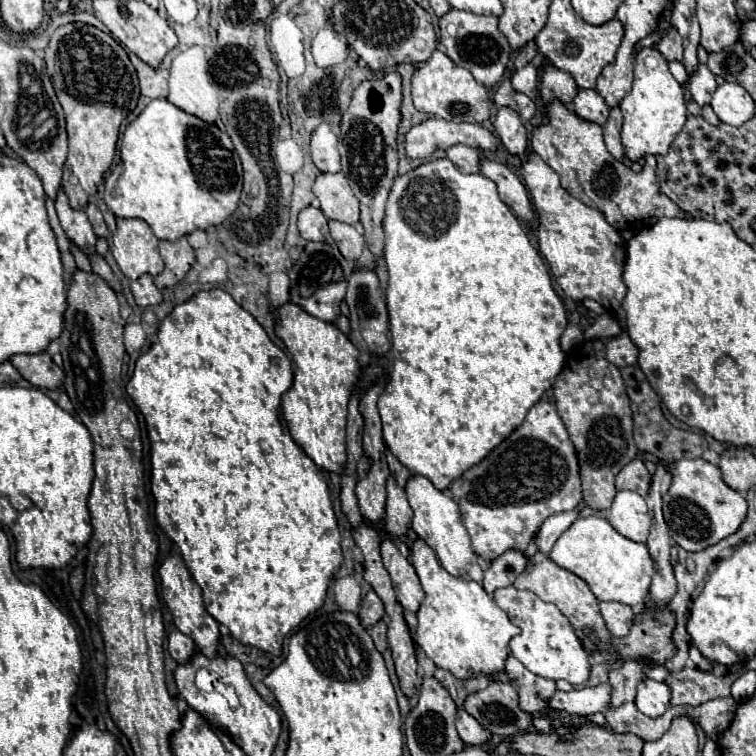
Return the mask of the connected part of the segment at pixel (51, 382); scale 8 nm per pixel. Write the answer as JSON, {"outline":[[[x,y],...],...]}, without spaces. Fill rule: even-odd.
{"outline":[[[48,353],[38,355],[14,355],[10,363],[38,389],[58,389],[64,383],[62,369],[52,361]]]}

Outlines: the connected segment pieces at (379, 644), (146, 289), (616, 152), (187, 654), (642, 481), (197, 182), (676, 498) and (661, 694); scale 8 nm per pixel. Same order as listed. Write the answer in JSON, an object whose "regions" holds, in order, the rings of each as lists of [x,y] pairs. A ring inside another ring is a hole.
{"regions":[[[[382,619],[382,621],[378,621],[378,625],[368,629],[368,633],[370,633],[370,637],[372,637],[372,641],[374,641],[374,645],[376,645],[376,649],[380,653],[384,653],[388,649],[388,643],[386,643],[386,625],[388,625],[388,621]]],[[[142,275],[140,279],[132,281],[132,293],[134,293],[136,305],[140,305],[140,307],[158,305],[162,301],[162,293],[154,287],[150,275]]],[[[614,107],[614,109],[610,111],[608,123],[606,123],[606,127],[604,127],[604,143],[606,143],[610,155],[612,155],[616,161],[624,161],[624,149],[622,149],[622,143],[620,143],[620,129],[622,129],[620,107]]],[[[174,629],[168,637],[168,653],[172,655],[174,661],[188,663],[188,661],[192,661],[194,653],[196,653],[196,645],[188,635]]],[[[634,459],[630,461],[618,475],[616,475],[616,489],[628,489],[628,491],[636,491],[642,497],[648,495],[648,487],[650,487],[650,473],[644,465],[644,461]]],[[[166,99],[150,101],[138,119],[126,127],[119,152],[120,163],[109,171],[104,180],[106,207],[116,217],[144,219],[158,239],[178,241],[196,229],[216,227],[238,207],[242,191],[242,163],[230,137],[216,125],[206,125]]],[[[682,459],[670,465],[672,469],[672,487],[662,497],[664,499],[664,519],[670,529],[670,537],[686,551],[698,553],[706,547],[716,545],[728,535],[736,533],[746,519],[748,503],[746,499],[730,489],[718,467],[704,459]]],[[[644,679],[638,685],[636,707],[648,717],[660,717],[670,707],[670,695],[672,695],[672,691],[666,683],[654,681],[654,679]]]]}

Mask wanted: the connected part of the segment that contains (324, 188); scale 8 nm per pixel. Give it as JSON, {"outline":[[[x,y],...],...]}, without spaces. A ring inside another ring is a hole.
{"outline":[[[320,173],[314,183],[314,193],[328,219],[348,225],[356,225],[360,221],[360,203],[342,173]]]}

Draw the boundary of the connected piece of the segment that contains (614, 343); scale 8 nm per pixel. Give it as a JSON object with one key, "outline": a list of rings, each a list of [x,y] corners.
{"outline":[[[620,333],[606,343],[606,359],[618,367],[634,365],[638,361],[638,349],[626,333]]]}

